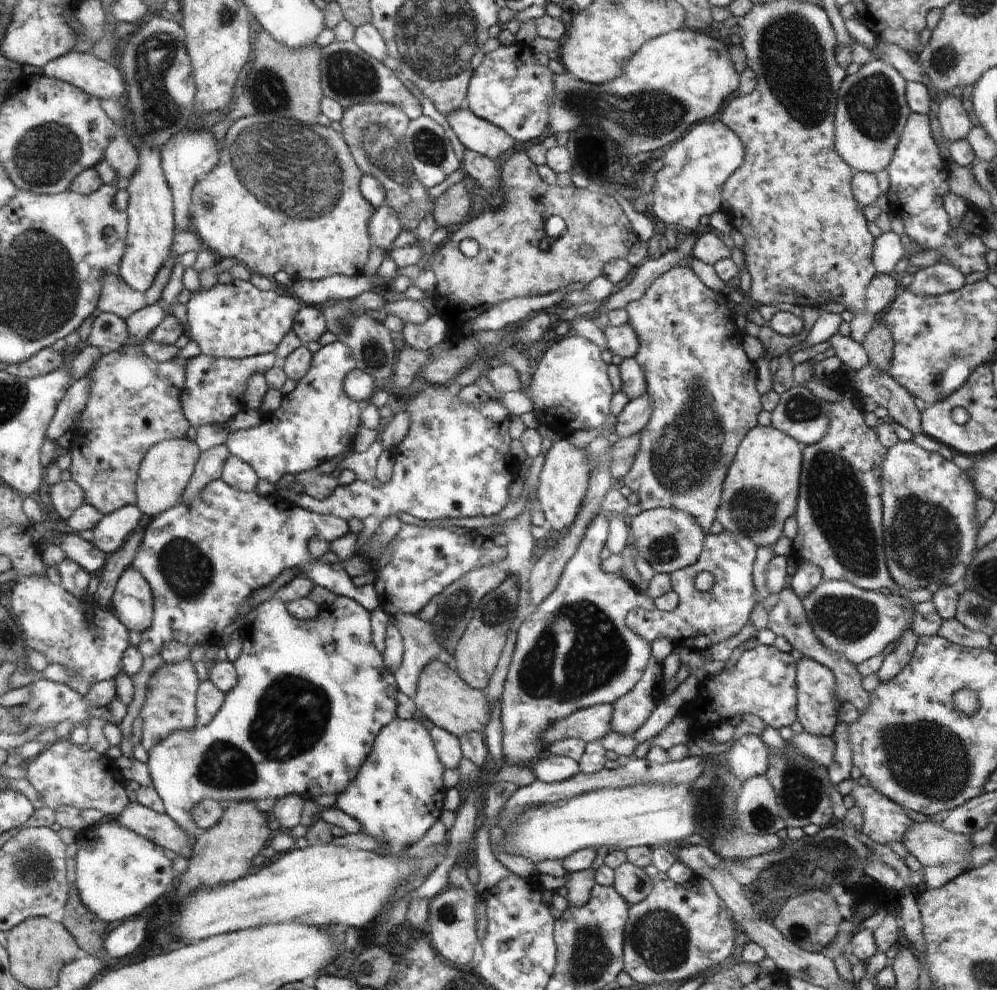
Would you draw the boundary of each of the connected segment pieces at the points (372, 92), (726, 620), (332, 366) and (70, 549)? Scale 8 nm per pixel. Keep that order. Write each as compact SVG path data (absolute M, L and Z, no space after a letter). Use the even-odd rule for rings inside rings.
M335 40L321 47L321 90L324 96L333 98L345 109L362 102L382 102L400 108L410 119L420 118L423 115L420 100L404 86L396 76L397 73L366 54L353 40L348 42Z
M723 530L719 534L709 533L698 560L686 569L669 574L672 590L679 598L678 606L672 612L656 608L650 611L633 610L629 613L628 625L650 644L668 638L674 647L683 646L699 652L706 651L710 644L717 645L737 637L745 628L758 598L752 582L754 558L756 542L748 534L738 536L730 534L730 530ZM704 570L714 576L714 585L706 592L694 588L694 577Z
M340 341L321 346L320 350L313 354L312 368L301 381L297 382L294 390L282 395L282 404L276 412L262 413L259 426L229 433L226 443L230 447L231 453L234 456L240 456L250 468L253 468L260 480L268 480L270 484L276 484L288 472L297 474L301 471L311 471L323 462L354 448L352 438L354 438L356 426L360 422L360 414L358 414L360 404L350 398L349 393L345 390L345 381L349 374L356 369L353 355L350 346L346 346L346 343Z
M77 534L67 535L61 543L68 558L76 560L88 572L99 576L111 556L108 552L104 552L100 546L96 546L93 541L85 540Z

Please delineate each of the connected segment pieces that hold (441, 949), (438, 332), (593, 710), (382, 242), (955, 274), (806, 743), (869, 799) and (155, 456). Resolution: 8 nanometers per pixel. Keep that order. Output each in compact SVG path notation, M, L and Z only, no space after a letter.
M450 888L440 892L438 896L429 900L429 915L426 930L428 936L437 947L438 954L446 958L448 962L454 962L456 966L468 964L474 948L478 944L478 936L474 932L476 924L476 890L462 890L462 888Z
M436 314L428 316L422 324L412 324L405 320L402 320L402 323L402 336L405 343L423 355L426 355L446 337L445 322Z
M612 703L591 706L577 710L568 718L554 722L554 726L546 734L546 744L568 737L579 738L585 743L599 741L612 732Z
M388 205L375 209L373 217L369 220L369 237L374 246L390 250L392 242L402 230L402 222L396 212Z
M936 263L914 273L907 289L918 296L940 296L950 291L960 290L964 284L966 284L966 277L960 270L948 264Z
M803 731L801 734L794 733L790 742L794 748L804 752L812 762L816 762L820 766L830 766L834 760L836 742L833 736L812 736Z
M870 785L854 786L849 795L852 796L854 804L860 808L864 818L860 830L872 842L887 845L891 842L900 842L906 828L912 826L913 820L908 818L905 808L876 792Z
M188 437L180 440L165 440L154 446L145 458L142 465L141 476L138 481L138 506L144 514L154 519L182 503L190 481L197 473L198 462L201 461L202 452L198 442Z

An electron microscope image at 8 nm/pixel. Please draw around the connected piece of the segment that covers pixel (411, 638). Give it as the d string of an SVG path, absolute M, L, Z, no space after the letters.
M394 614L390 621L392 626L402 635L404 642L404 654L402 665L394 673L397 686L402 694L408 698L414 698L416 682L420 676L420 670L439 658L443 658L446 651L436 638L429 622L420 620L414 614Z

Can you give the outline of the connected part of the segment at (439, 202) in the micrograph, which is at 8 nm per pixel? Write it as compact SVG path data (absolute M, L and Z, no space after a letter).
M464 183L454 184L436 200L433 208L434 220L439 226L458 224L468 214L470 204L470 194L464 188Z

